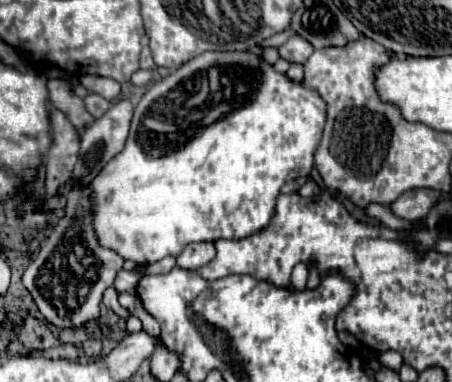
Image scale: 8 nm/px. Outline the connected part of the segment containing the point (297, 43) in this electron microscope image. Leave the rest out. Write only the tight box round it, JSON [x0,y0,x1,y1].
[279,37,313,63]

